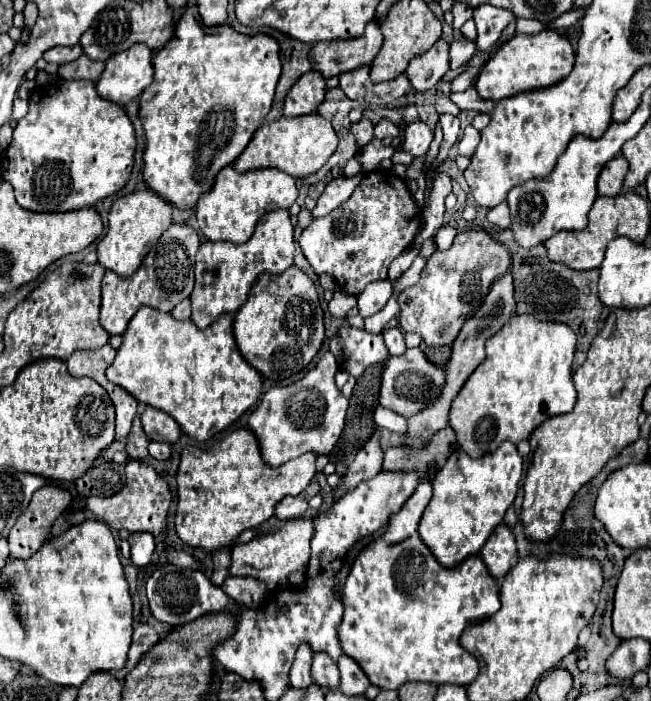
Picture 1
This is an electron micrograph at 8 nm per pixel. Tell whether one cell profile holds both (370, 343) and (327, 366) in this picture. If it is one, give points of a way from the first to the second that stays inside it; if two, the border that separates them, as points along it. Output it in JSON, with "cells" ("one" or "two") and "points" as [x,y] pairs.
{"cells":"two","points":[[329,351],[331,351],[335,355],[335,358],[337,359],[337,362],[340,366],[340,371]]}

